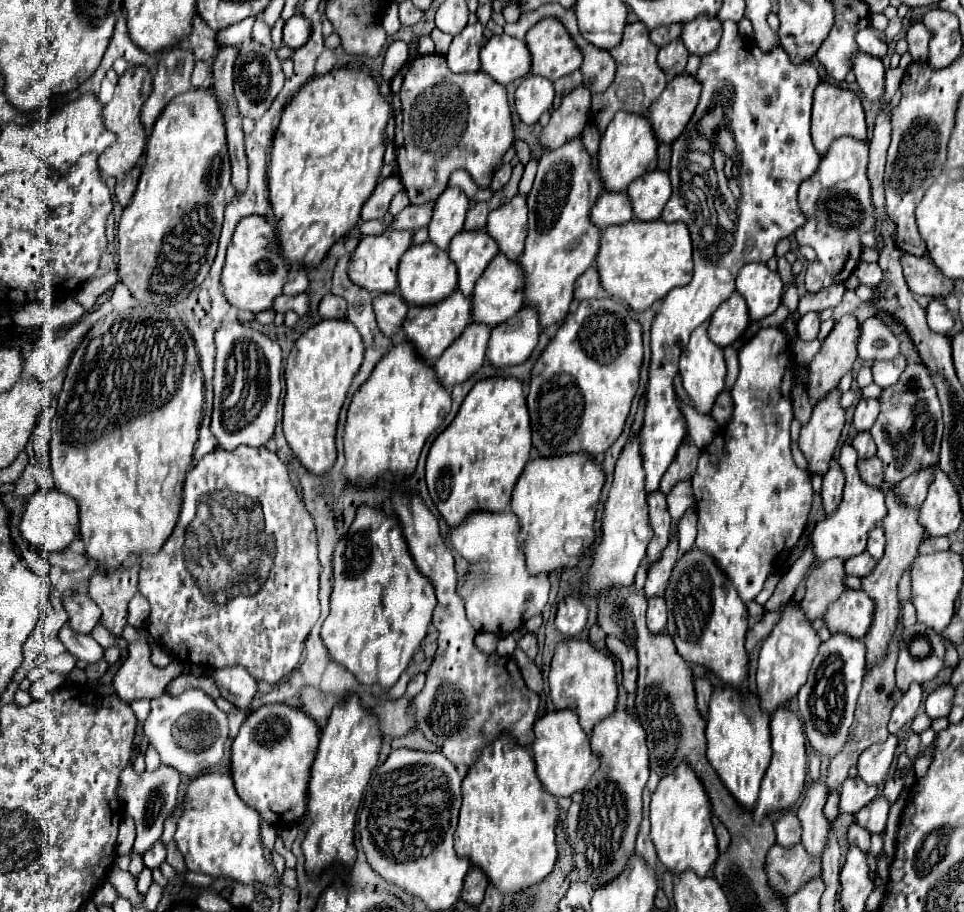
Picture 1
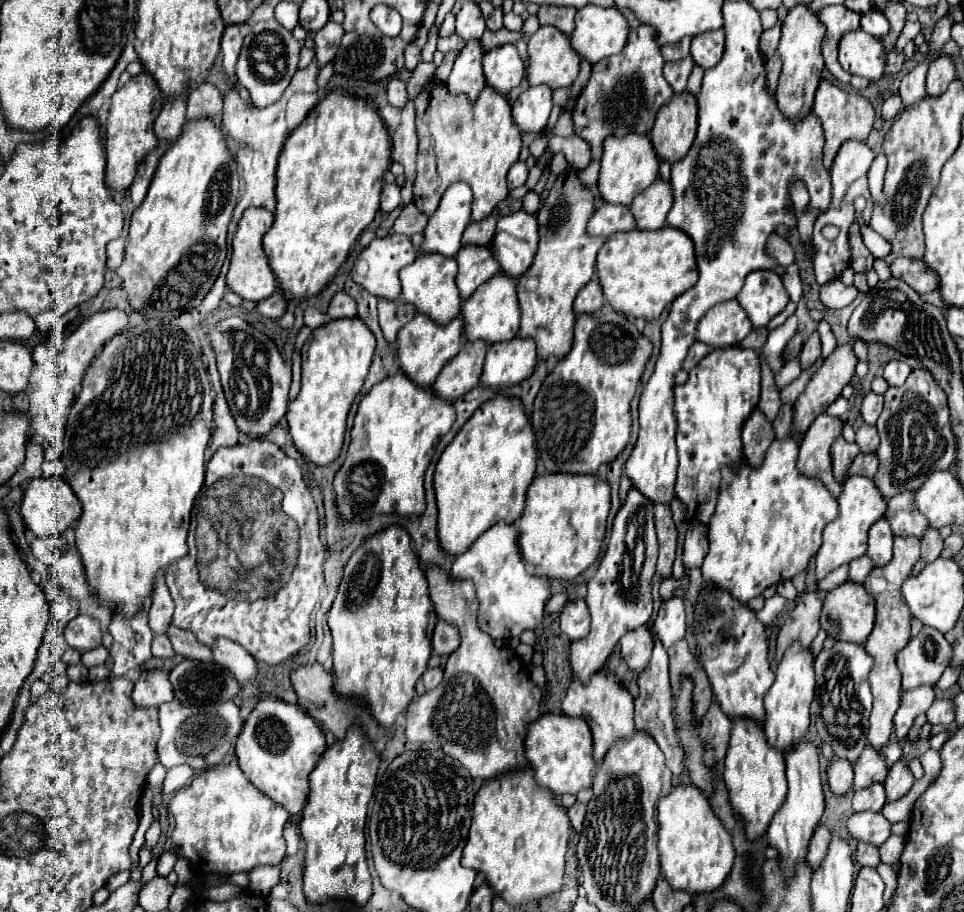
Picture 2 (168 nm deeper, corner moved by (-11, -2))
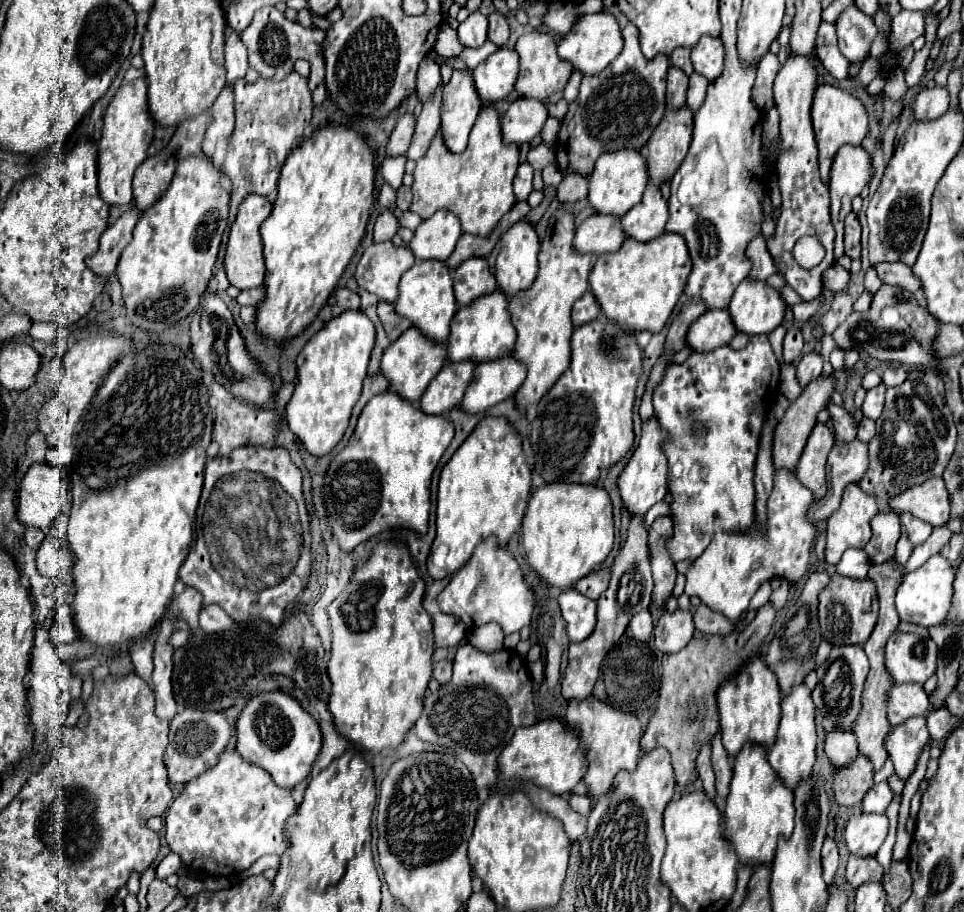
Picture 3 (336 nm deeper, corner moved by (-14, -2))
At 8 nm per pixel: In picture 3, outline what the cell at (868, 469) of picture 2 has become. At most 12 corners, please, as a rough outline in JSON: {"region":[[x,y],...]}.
{"region":[[836,443],[828,455],[828,493],[812,521],[828,519],[848,483],[868,469],[868,445]]}

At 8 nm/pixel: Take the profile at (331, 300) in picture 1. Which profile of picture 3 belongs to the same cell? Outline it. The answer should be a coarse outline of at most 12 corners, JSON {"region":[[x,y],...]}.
{"region":[[336,289],[338,307],[360,309],[358,293]]}

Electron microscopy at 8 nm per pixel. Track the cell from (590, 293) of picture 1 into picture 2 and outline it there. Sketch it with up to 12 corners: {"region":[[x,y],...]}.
{"region":[[593,277],[575,297],[573,311],[595,313],[605,303]]}

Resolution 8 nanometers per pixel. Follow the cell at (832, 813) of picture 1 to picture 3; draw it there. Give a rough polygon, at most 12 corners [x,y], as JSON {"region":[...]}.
{"region":[[834,729],[824,751],[836,769],[858,757],[854,733]]}

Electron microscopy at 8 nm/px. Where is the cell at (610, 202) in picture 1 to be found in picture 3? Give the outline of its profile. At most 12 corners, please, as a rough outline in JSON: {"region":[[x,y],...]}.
{"region":[[594,213],[578,225],[574,247],[602,255],[620,249],[620,217]]}

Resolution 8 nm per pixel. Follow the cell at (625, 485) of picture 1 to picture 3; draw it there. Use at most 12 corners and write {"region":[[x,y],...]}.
{"region":[[648,529],[628,537],[598,597],[592,635],[570,643],[564,699],[592,693],[606,653],[652,603]]}

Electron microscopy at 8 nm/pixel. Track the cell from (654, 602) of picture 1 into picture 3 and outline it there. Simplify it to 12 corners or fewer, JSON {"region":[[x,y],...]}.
{"region":[[664,611],[654,629],[656,649],[676,653],[694,635],[692,613]]}

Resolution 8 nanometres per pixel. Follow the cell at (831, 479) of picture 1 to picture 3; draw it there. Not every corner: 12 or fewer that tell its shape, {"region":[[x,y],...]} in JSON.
{"region":[[828,403],[838,443],[856,439],[856,421],[846,409]]}

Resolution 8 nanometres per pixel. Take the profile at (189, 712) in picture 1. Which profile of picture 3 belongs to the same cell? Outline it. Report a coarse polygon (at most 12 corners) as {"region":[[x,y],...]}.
{"region":[[184,709],[170,721],[170,783],[218,763],[234,727],[222,711]]}

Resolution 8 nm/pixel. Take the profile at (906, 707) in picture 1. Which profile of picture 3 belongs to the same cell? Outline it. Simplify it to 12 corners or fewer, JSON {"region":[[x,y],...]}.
{"region":[[894,685],[888,721],[900,725],[928,715],[930,699],[922,685]]}

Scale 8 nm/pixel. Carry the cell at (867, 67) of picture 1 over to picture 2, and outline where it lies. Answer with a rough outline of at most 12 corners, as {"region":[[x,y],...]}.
{"region":[[863,29],[839,41],[839,63],[877,81],[887,53]]}

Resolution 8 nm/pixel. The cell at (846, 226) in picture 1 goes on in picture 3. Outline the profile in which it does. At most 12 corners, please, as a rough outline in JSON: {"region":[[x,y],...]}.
{"region":[[844,145],[830,173],[834,257],[844,255],[844,217],[870,185],[872,157]]}

